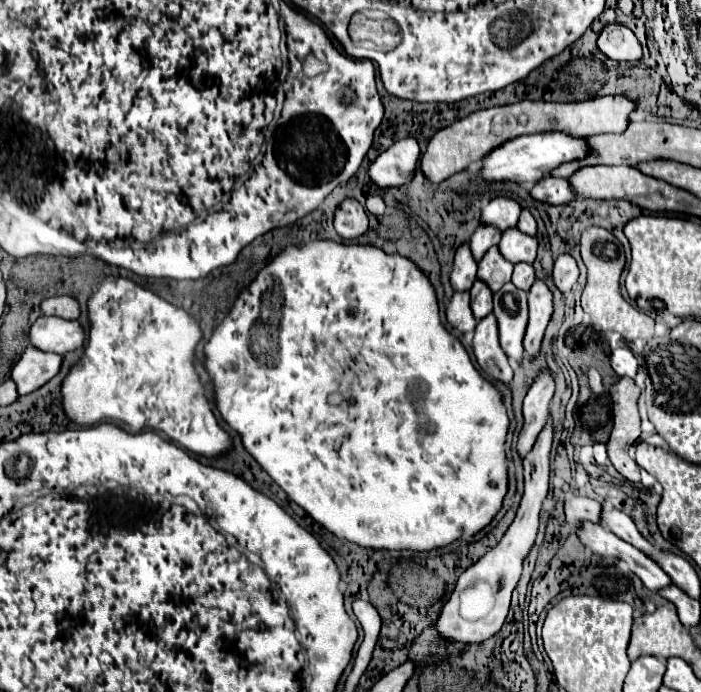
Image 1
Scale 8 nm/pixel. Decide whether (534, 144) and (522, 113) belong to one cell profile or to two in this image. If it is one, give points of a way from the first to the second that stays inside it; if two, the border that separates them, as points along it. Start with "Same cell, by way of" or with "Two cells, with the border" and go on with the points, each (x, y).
Two cells, with the border (482, 161), (488, 152), (493, 151), (499, 145), (523, 135), (547, 131), (562, 131), (570, 133), (575, 137), (587, 138)

